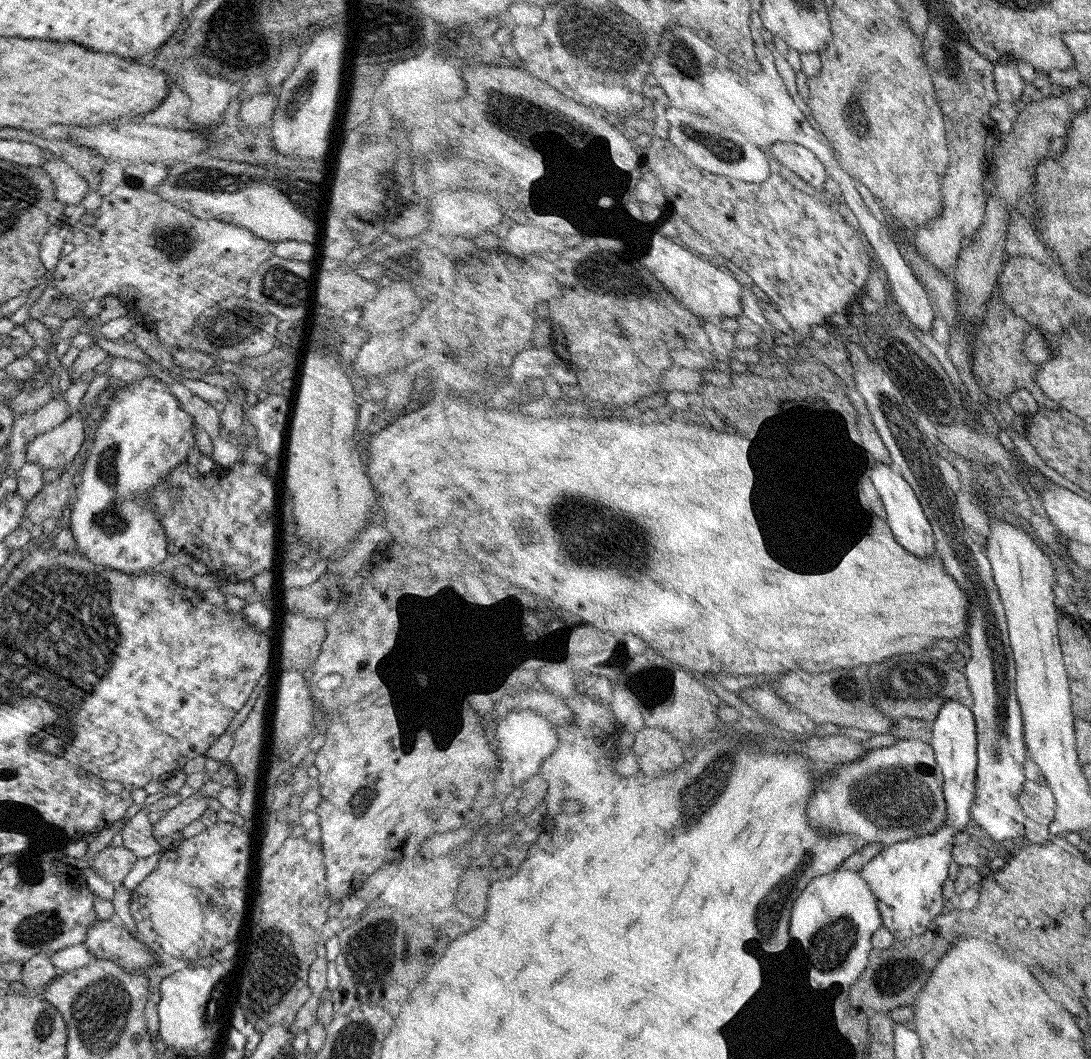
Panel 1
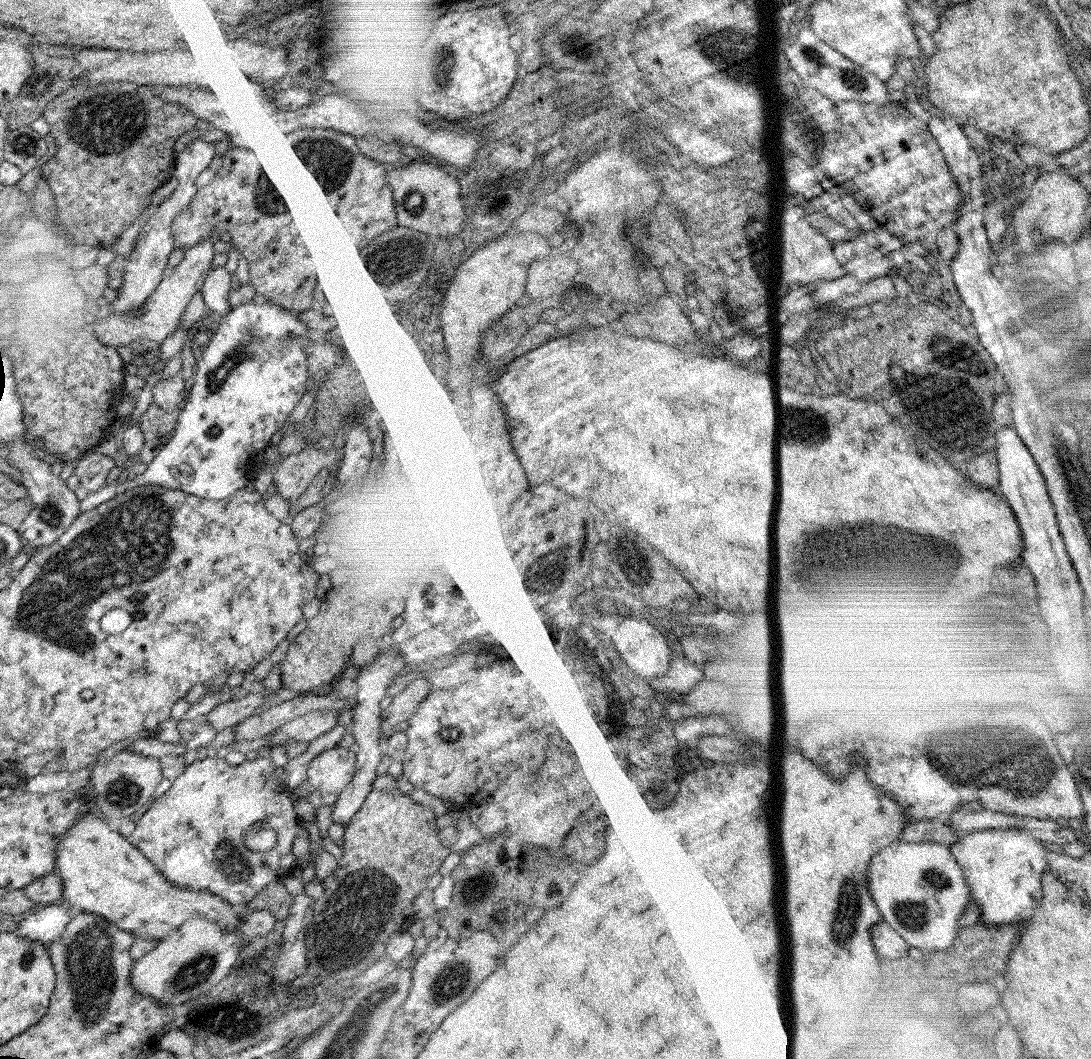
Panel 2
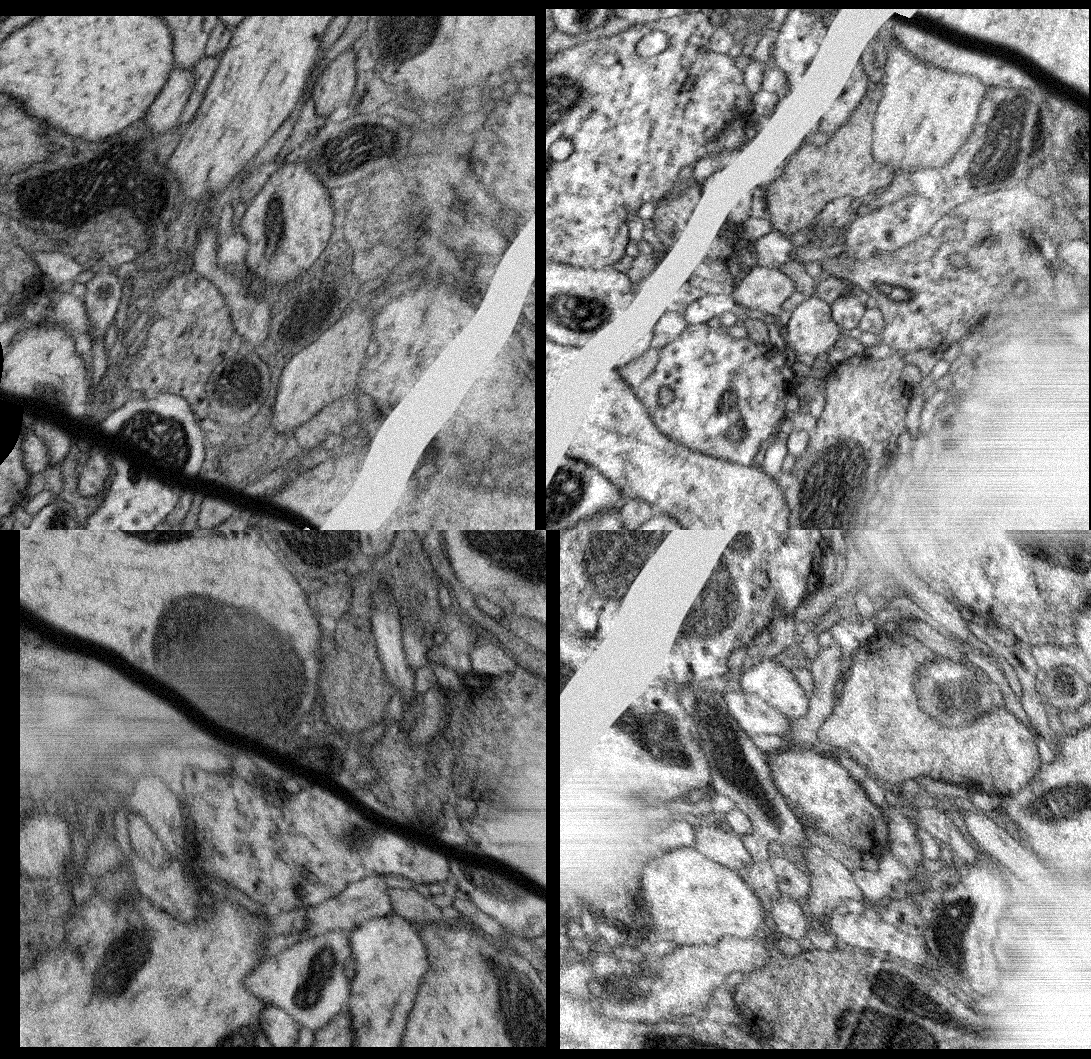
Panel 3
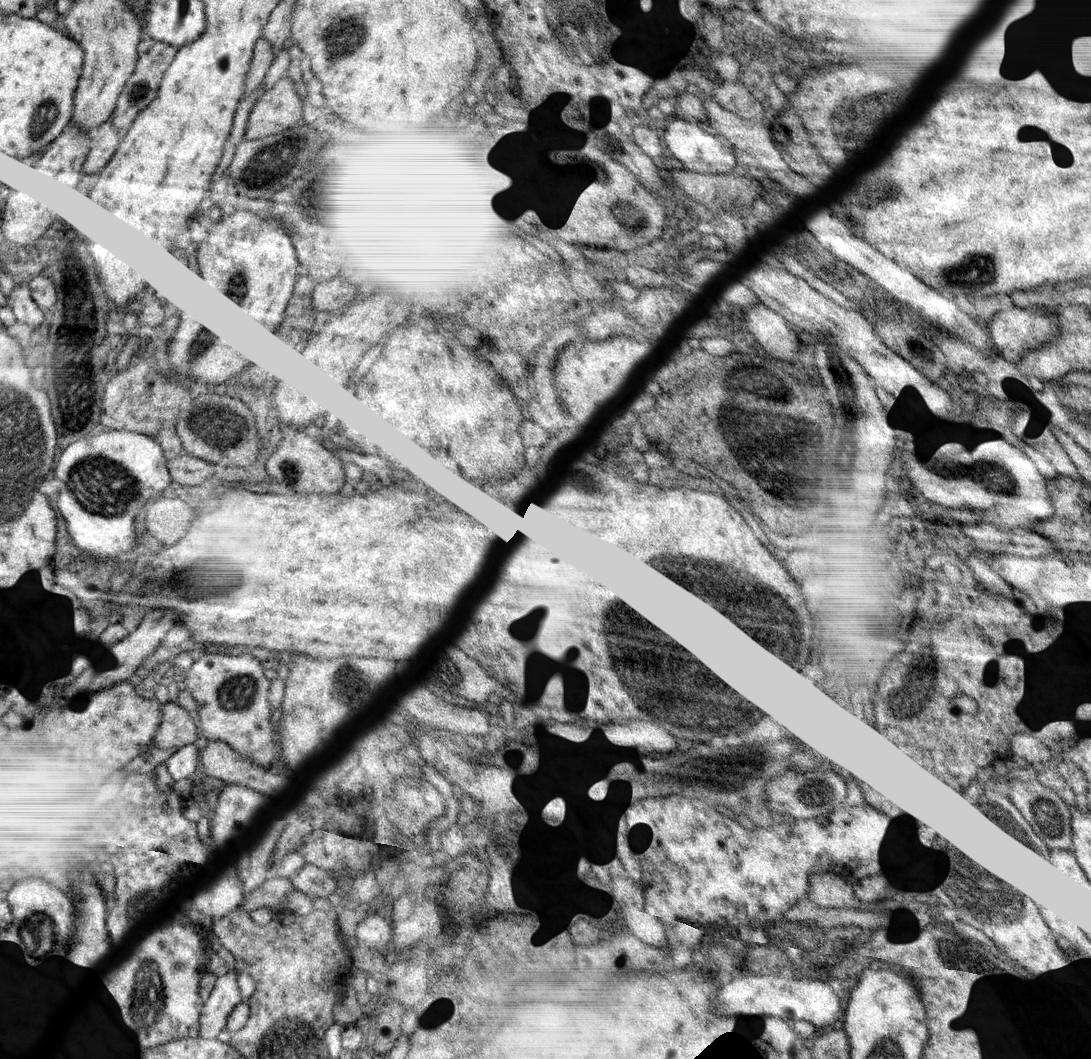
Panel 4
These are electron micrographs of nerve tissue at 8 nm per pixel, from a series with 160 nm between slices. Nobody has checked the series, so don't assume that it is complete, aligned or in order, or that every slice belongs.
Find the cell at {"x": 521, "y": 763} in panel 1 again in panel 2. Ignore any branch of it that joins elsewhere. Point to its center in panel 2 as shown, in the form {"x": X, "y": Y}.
{"x": 645, "y": 649}

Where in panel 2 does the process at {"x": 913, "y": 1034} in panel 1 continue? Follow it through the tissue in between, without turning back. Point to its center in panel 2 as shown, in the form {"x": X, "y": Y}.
{"x": 1011, "y": 1050}

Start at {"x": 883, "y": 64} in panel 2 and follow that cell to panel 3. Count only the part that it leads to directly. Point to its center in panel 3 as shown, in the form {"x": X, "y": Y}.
{"x": 774, "y": 680}

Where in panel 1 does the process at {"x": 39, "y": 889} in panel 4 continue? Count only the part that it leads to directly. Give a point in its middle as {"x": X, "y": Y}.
{"x": 111, "y": 864}

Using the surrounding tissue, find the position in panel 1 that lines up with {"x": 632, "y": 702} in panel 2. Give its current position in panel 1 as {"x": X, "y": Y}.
{"x": 518, "y": 782}

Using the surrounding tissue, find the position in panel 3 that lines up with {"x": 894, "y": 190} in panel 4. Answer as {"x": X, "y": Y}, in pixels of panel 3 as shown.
{"x": 1037, "y": 817}

